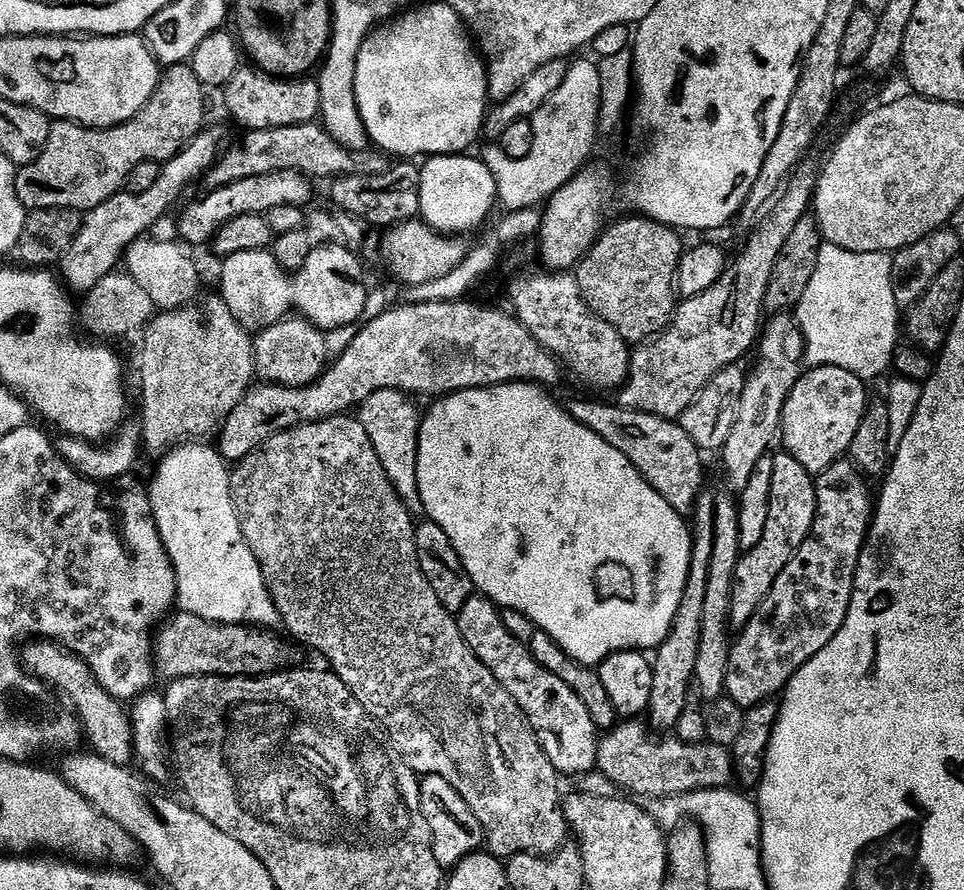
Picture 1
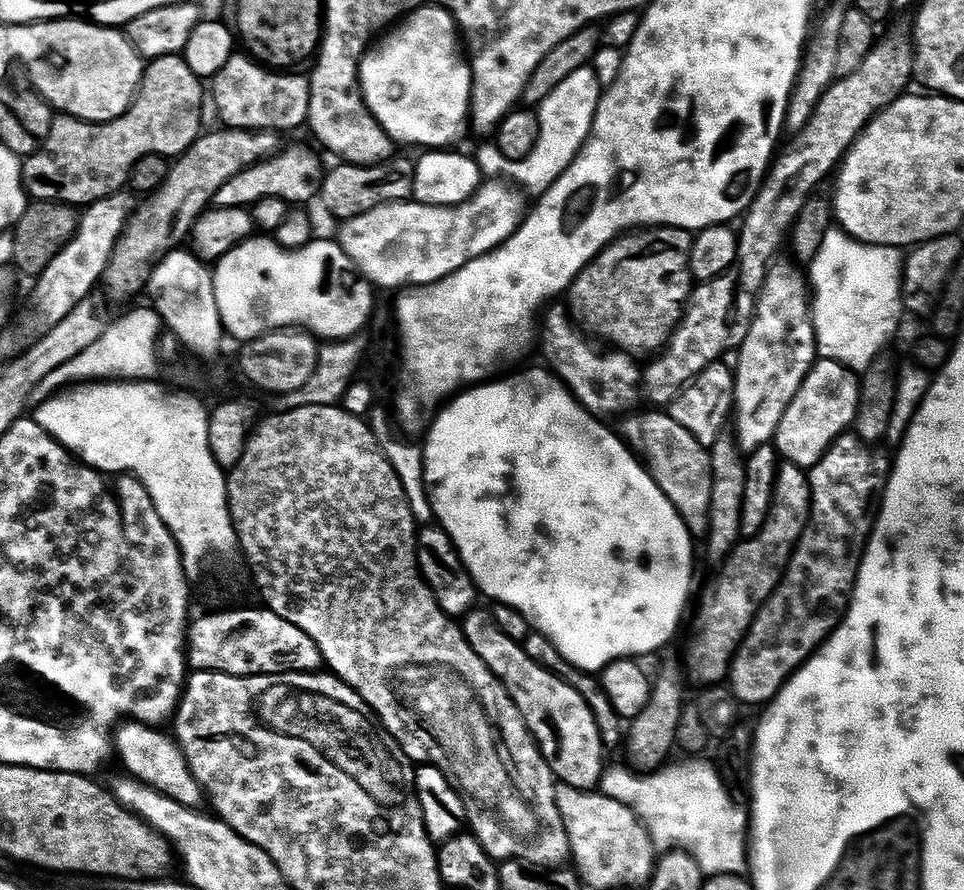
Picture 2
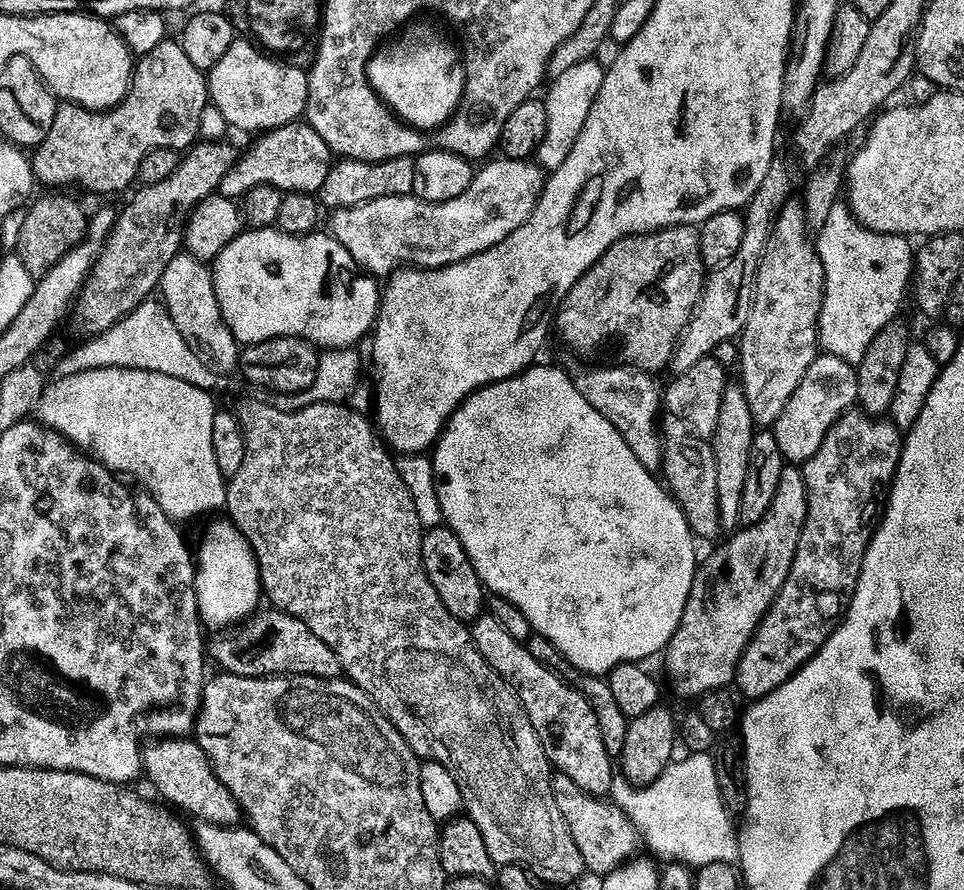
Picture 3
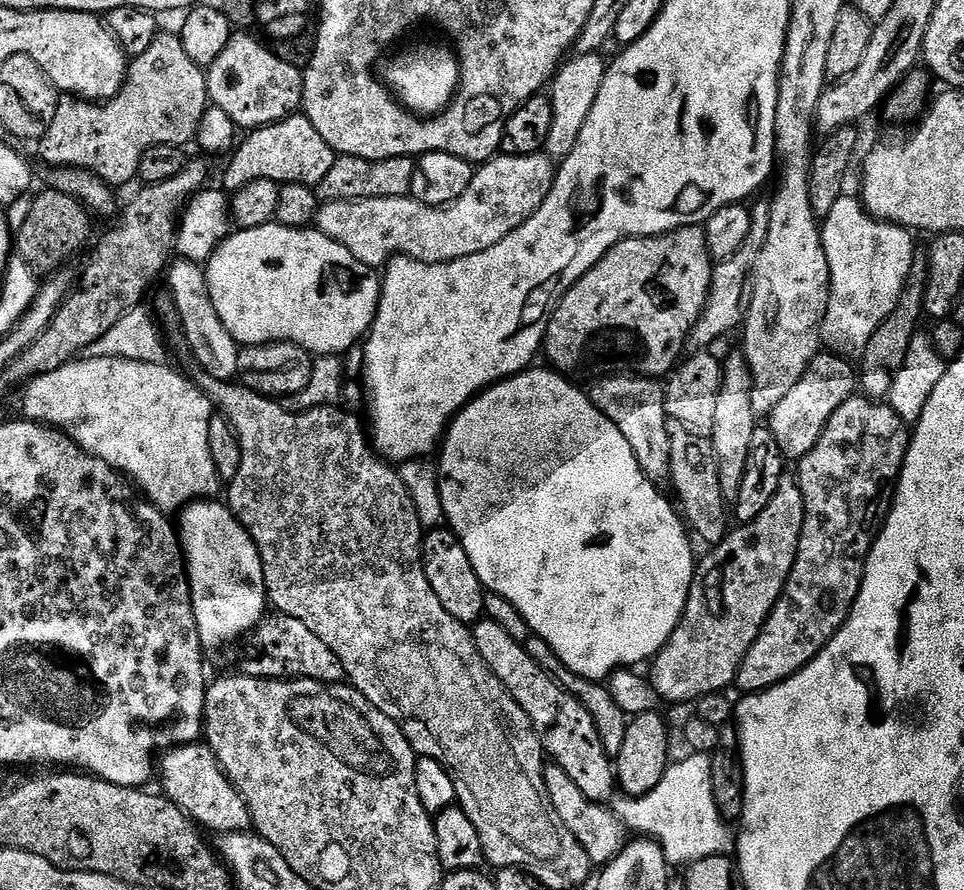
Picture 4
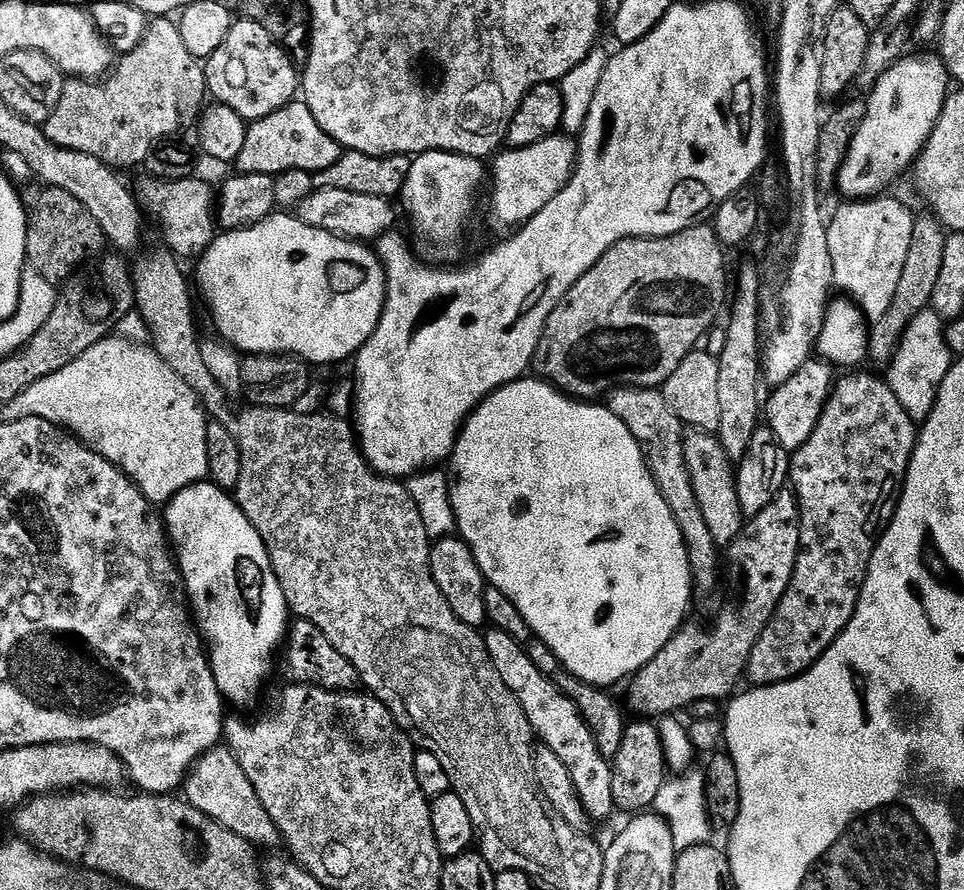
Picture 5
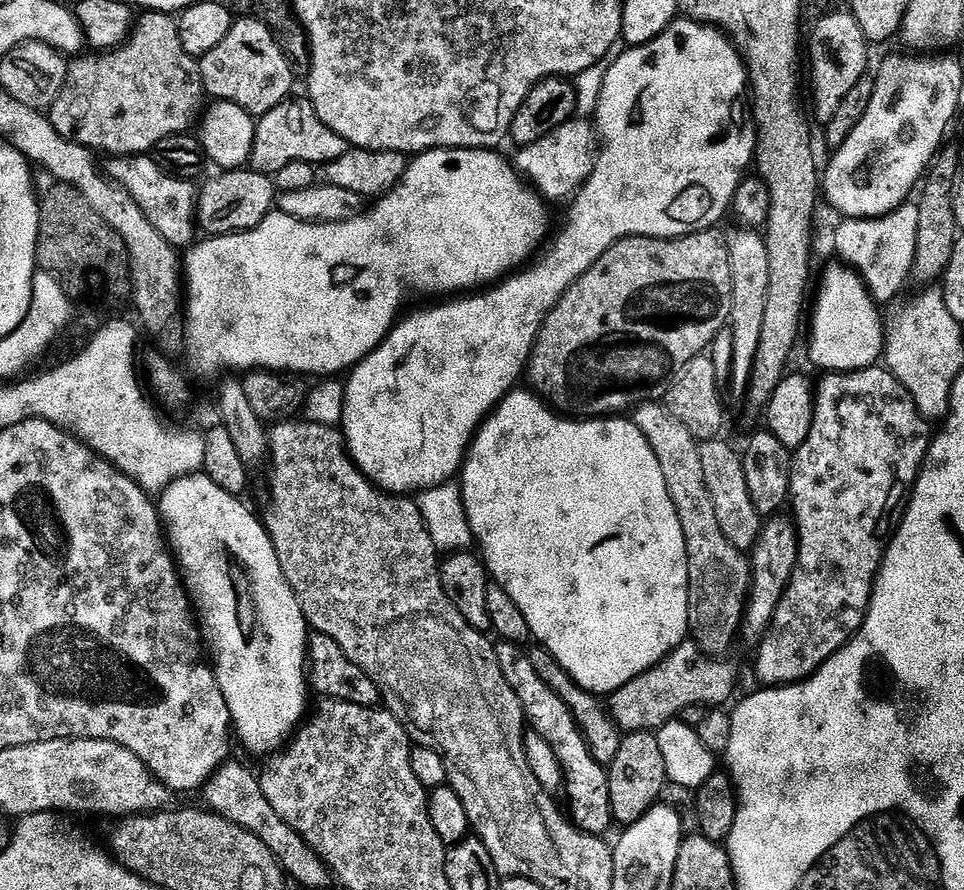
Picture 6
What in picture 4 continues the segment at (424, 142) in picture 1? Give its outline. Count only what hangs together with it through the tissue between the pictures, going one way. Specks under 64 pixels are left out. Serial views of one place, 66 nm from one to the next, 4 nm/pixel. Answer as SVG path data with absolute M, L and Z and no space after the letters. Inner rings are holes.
M420 44L417 48L408 48L405 52L398 53L389 62L384 76L387 87L408 111L431 118L443 112L456 95L456 89L460 87L460 63L451 47L439 48L436 44Z

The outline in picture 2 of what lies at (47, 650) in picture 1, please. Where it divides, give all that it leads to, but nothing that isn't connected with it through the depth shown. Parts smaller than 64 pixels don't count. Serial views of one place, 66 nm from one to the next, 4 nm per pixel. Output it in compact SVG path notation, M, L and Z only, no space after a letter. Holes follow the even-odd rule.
M124 722L114 732L114 752L120 755L129 777L141 780L187 808L199 809L202 804L202 789L190 770L180 745L171 735L155 732L155 727L144 722Z

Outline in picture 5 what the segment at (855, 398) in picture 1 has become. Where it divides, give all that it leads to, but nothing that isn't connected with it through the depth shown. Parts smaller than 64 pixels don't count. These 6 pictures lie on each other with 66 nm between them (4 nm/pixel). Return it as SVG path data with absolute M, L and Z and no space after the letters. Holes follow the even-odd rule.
M823 359L807 360L802 370L794 374L794 378L779 385L773 391L776 393L769 400L767 397L762 408L763 415L766 417L766 427L772 431L774 438L778 438L778 442L782 442L782 446L789 454L797 452L810 438L810 434L814 434L818 426L818 418L822 418L822 410L838 379L837 373L832 372L835 372L833 365Z

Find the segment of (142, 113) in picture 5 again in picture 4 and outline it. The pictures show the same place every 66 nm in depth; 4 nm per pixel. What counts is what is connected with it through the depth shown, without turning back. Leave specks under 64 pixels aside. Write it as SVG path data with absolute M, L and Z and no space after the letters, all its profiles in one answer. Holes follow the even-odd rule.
M157 35L146 54L135 57L129 63L124 85L113 100L93 102L65 95L57 103L57 110L50 126L39 141L40 156L52 170L80 169L89 172L109 186L128 184L137 179L140 159L146 150L163 144L188 146L196 139L196 132L203 116L210 107L208 99L208 77L201 65L190 62L190 54L182 46L179 35Z

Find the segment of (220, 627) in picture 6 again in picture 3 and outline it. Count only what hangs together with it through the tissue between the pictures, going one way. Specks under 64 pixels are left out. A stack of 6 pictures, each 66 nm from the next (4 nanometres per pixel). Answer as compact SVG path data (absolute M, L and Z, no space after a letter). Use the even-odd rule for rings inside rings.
M225 526L225 528L216 528L208 537L204 540L204 545L201 546L200 552L198 548L198 567L196 569L196 601L200 607L200 618L205 625L214 624L222 626L225 624L232 624L242 620L245 616L253 615L261 607L262 604L262 589L260 587L260 567L256 561L256 555L254 550L250 546L250 542L246 542L246 538L240 533L239 530L231 526Z

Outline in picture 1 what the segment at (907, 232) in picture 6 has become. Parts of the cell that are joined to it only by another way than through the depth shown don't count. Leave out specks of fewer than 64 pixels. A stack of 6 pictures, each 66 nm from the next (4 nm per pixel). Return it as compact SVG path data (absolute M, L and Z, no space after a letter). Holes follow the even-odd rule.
M821 243L814 278L810 278L810 286L806 286L794 315L804 335L804 364L808 368L838 366L838 370L850 370L850 374L865 382L878 379L893 367L896 339L902 336L902 309L894 298L892 256L886 252L851 252Z

